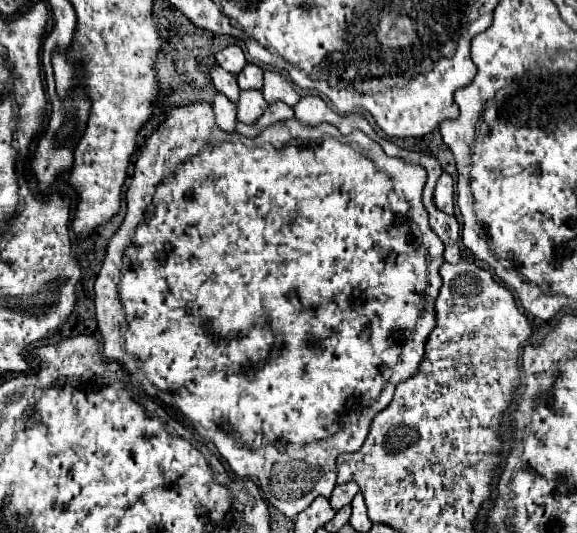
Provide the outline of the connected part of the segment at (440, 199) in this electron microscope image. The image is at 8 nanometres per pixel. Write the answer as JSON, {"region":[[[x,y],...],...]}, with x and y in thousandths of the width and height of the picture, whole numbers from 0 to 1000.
{"region":[[[768,323],[754,349],[754,383],[761,394],[785,402],[785,334]]]}

